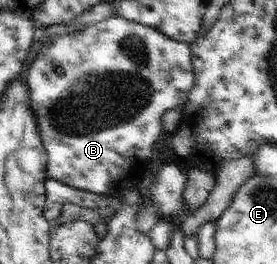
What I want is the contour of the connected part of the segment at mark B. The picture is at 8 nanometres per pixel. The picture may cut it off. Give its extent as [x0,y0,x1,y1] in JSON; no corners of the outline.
[24,17,195,197]

